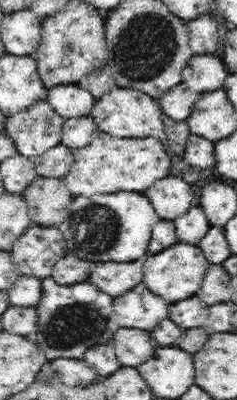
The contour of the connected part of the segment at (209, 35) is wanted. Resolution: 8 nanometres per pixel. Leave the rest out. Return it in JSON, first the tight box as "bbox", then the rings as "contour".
{"bbox":[186,16,219,55],"contour":[[[209,16],[186,21],[189,29],[189,46],[194,55],[213,54],[219,46],[217,24]]]}

